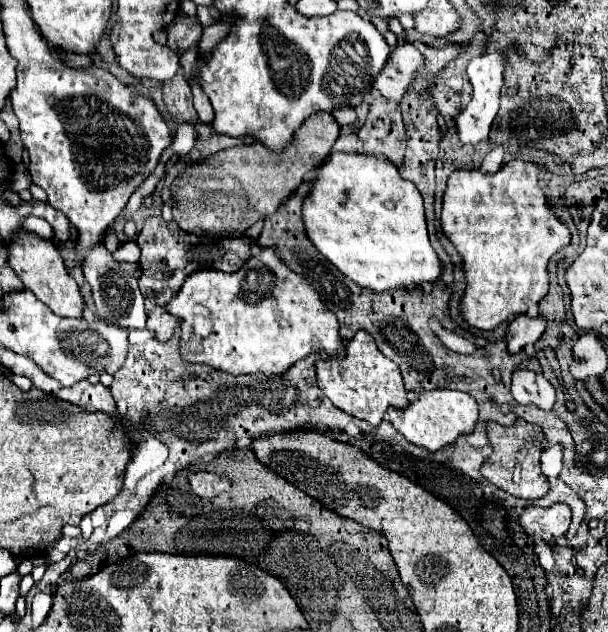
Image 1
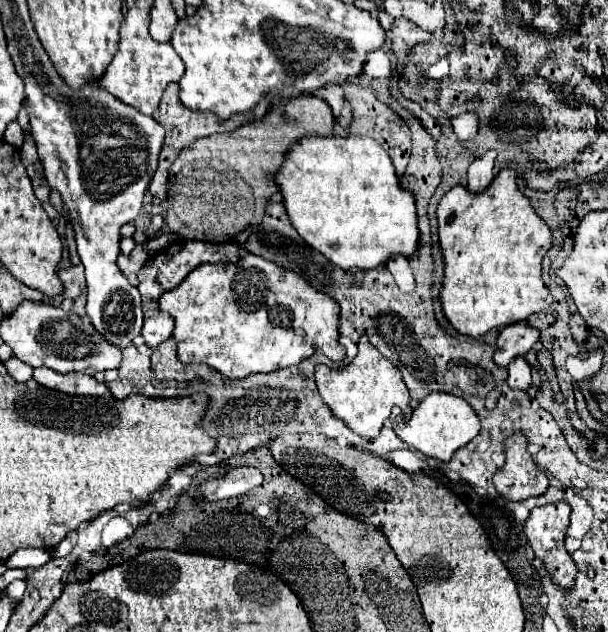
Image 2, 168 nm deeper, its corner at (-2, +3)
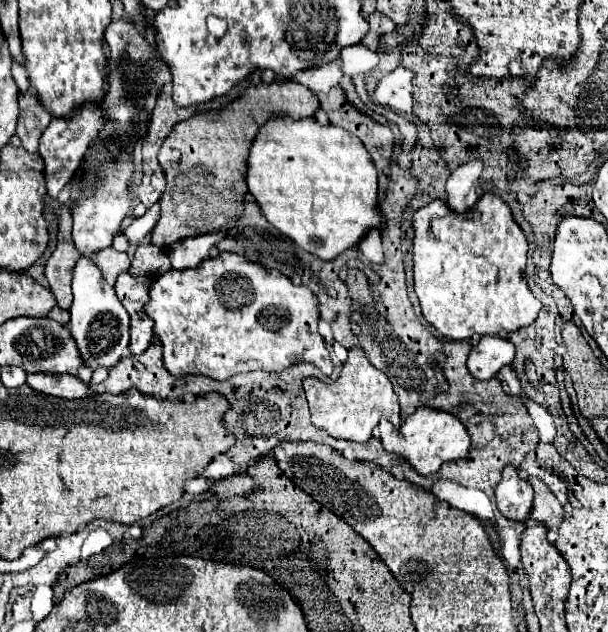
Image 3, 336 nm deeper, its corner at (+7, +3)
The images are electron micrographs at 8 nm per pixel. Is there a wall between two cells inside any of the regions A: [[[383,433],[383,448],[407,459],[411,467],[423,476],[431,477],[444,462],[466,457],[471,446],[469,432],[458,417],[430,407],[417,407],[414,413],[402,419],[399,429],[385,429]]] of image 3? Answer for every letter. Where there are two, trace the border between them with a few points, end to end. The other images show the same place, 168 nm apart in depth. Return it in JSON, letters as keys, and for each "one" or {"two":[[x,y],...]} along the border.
{"A":"one"}

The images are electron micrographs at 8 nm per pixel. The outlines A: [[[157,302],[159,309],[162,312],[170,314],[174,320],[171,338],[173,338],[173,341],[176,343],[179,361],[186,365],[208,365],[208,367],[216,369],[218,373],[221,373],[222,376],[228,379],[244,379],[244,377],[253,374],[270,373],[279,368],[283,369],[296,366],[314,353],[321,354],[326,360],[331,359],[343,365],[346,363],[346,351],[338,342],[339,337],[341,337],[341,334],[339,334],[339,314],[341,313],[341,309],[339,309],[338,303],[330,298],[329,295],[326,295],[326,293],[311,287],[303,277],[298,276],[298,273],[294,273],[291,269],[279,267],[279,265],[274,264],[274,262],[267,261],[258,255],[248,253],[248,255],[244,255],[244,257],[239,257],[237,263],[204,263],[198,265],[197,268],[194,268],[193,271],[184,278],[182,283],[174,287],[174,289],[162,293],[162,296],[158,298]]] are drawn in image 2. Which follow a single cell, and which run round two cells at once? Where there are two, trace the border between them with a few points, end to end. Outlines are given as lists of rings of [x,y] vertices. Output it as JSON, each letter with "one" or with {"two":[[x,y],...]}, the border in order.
{"A":"one"}

